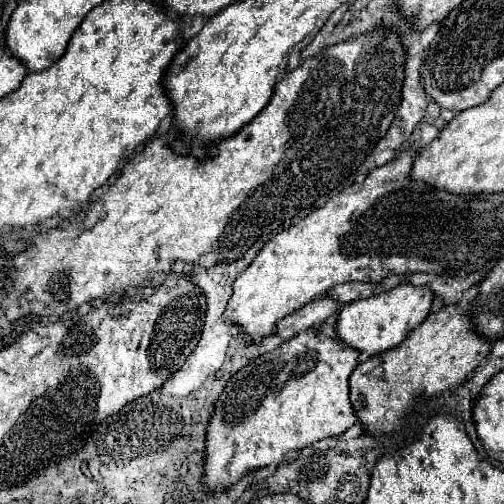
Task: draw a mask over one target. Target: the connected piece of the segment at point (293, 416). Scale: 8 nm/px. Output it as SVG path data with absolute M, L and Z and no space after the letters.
M315 329L301 331L297 337L283 341L273 353L253 359L235 373L217 401L213 421L207 433L205 485L209 491L221 491L239 481L245 473L267 465L279 465L287 451L299 451L323 437L341 435L357 423L349 403L349 375L359 363L359 351L349 349L339 337L327 337Z

